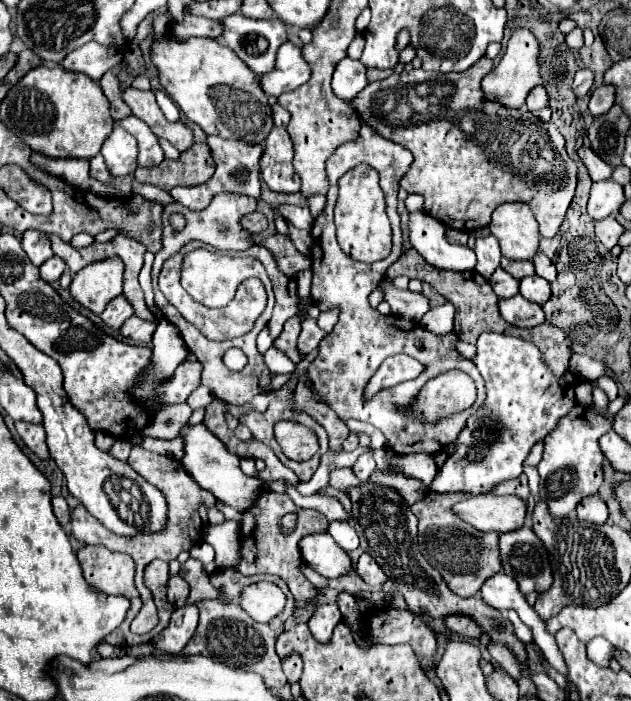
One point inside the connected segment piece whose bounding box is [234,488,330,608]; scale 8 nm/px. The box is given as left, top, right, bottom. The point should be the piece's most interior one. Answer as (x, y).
(281, 556)

